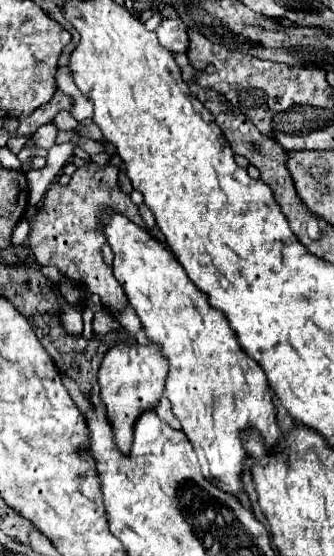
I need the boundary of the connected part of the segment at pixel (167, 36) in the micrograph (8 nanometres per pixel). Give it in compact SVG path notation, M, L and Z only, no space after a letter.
M162 19L162 23L156 27L156 35L160 45L172 53L184 53L188 49L186 27L180 19Z

